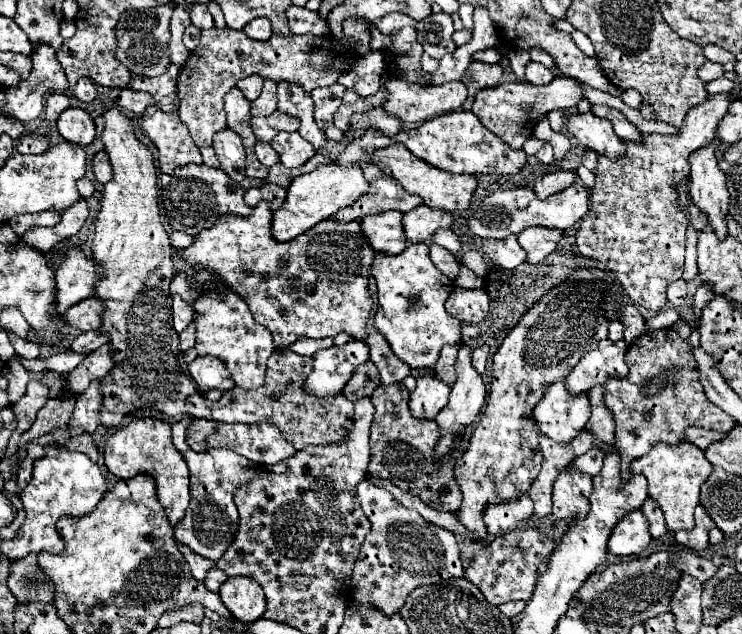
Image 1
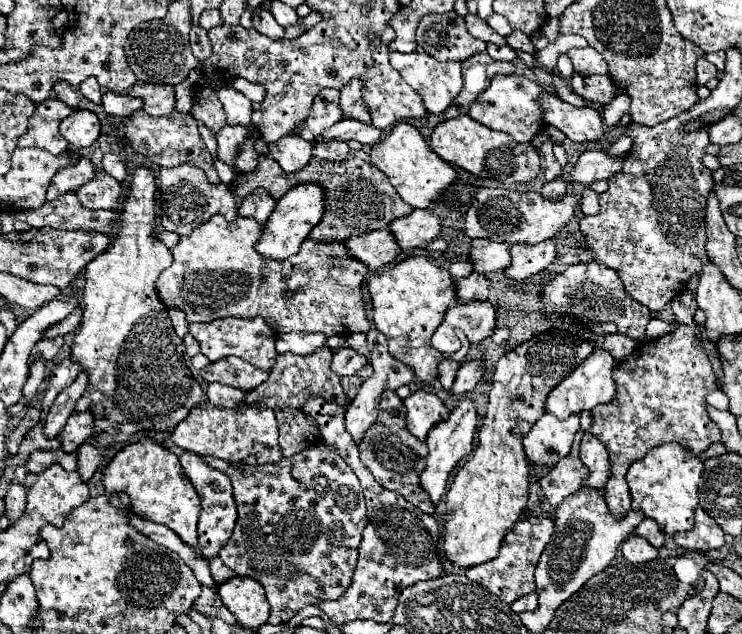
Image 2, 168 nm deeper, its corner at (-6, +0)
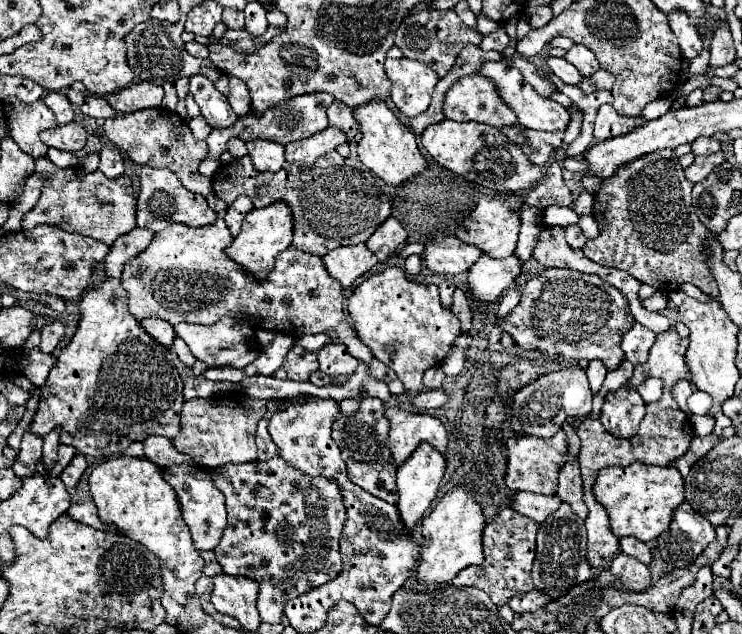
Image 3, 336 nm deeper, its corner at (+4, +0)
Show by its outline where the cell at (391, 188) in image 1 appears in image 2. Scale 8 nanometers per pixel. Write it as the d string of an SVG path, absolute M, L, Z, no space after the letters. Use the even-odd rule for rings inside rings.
M261 154L259 164L253 172L235 174L231 182L231 190L239 198L245 198L245 186L247 188L261 186L271 194L273 200L279 200L285 192L289 192L293 186L299 184L319 184L325 190L323 218L309 234L313 242L345 242L351 236L359 236L371 230L381 230L387 224L391 224L395 218L407 216L413 210L401 200L395 188L391 188L387 176L383 176L379 168L375 168L373 164L361 158L349 158L345 160L345 164L331 164L327 160L319 160L317 156L313 156L313 160L307 166L303 166L299 172L287 174L279 168L279 164L275 164L275 160L269 154L267 156ZM239 186L241 186L241 194L239 194Z

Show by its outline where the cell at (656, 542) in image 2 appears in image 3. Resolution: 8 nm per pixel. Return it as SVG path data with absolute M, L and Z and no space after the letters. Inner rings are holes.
M625 536L625 538L621 538L621 550L623 550L625 554L641 560L643 564L649 564L651 558L653 558L653 556L651 556L651 548L649 548L645 542L637 540L635 536Z

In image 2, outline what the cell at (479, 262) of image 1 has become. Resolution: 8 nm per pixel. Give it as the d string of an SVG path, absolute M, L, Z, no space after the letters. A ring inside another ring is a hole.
M467 260L465 262L453 262L449 268L449 274L453 280L461 280L461 278L471 274L471 264L467 264Z

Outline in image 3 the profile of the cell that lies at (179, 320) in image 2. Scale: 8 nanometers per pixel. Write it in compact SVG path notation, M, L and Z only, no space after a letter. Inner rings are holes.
M151 316L151 318L145 318L141 320L141 326L163 346L171 346L173 344L173 338L175 338L175 332L173 332L173 324L167 324L167 320L161 320L159 316Z

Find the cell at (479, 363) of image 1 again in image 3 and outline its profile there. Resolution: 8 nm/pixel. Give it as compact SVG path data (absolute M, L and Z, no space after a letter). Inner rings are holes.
M425 390L413 398L417 408L441 408L449 402L449 394L445 390Z

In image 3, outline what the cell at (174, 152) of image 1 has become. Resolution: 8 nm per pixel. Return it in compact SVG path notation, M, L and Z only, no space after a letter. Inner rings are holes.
M149 108L149 110L139 110L133 114L117 114L115 118L105 120L103 130L105 130L105 136L121 152L125 152L135 164L145 164L151 168L171 168L187 190L203 194L203 196L213 194L211 178L201 176L197 172L199 162L207 156L207 144L197 140L191 134L187 122L181 120L175 112L167 108Z

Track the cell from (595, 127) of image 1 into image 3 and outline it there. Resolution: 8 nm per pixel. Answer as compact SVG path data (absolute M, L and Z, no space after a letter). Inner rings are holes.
M501 60L501 62L487 62L481 68L481 74L491 78L499 90L501 90L501 98L513 108L513 112L519 118L519 124L525 128L533 128L533 130L543 130L543 132L557 132L557 130L565 130L571 114L565 106L561 106L559 102L551 100L551 98L543 98L537 92L533 92L531 84L525 84L521 72L517 72L517 68L511 64L511 60Z

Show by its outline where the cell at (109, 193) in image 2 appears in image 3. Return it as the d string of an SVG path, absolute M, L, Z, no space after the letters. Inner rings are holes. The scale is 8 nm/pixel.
M93 152L93 154L87 154L83 158L79 158L79 168L85 170L85 172L93 172L99 168L99 154Z

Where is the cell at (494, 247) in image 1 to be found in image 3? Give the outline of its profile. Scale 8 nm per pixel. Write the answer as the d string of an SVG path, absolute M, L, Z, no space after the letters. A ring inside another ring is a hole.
M445 236L425 246L423 260L431 272L453 276L453 274L469 272L469 268L481 258L481 254L483 252L479 248L473 248L457 240L457 236Z

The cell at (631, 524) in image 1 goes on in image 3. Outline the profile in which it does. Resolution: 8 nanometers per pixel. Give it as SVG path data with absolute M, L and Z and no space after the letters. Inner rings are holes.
M619 552L613 558L609 570L617 578L621 578L623 586L619 586L619 588L625 588L625 590L645 590L651 584L649 566L641 564L639 560L633 560L631 556L625 556L623 552Z

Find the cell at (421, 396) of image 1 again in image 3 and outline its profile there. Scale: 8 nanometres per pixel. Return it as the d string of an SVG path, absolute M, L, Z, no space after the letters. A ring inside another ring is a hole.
M397 406L387 408L385 416L391 422L387 446L397 466L401 466L423 440L427 440L443 454L447 452L447 432L439 418L429 414L415 414Z

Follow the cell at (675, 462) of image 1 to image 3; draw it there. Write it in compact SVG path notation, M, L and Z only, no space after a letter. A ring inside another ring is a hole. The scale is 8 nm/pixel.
M609 466L603 468L593 484L595 498L607 508L615 536L635 536L643 542L655 540L673 520L675 508L685 500L683 476L673 466Z

